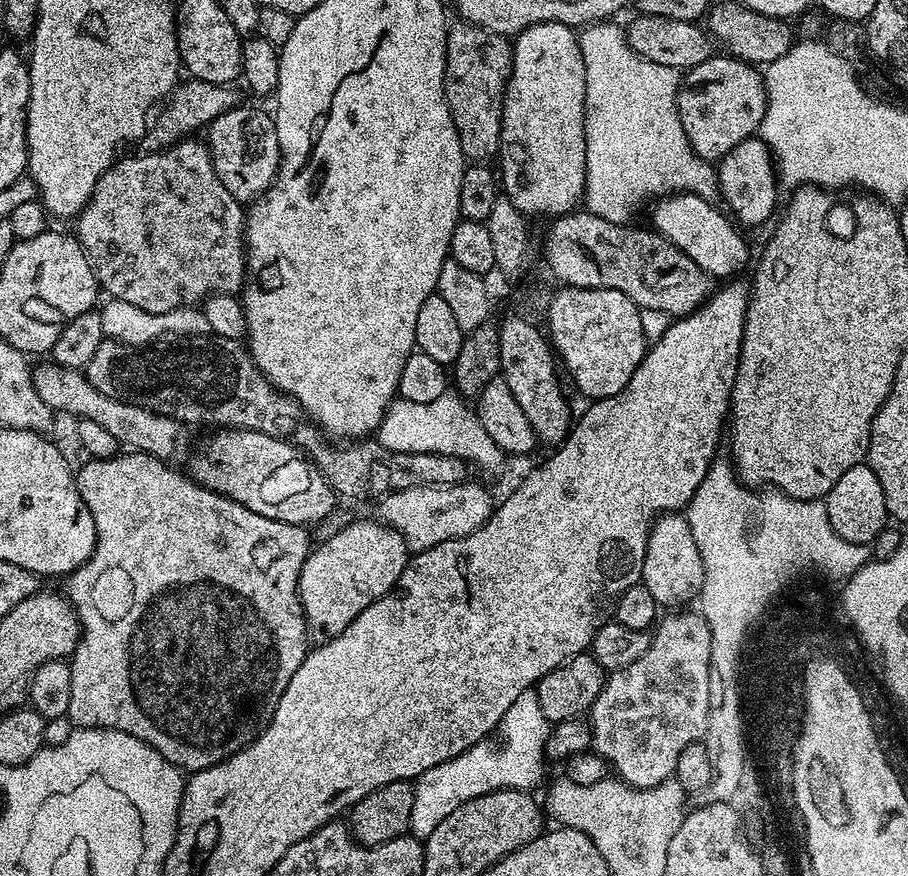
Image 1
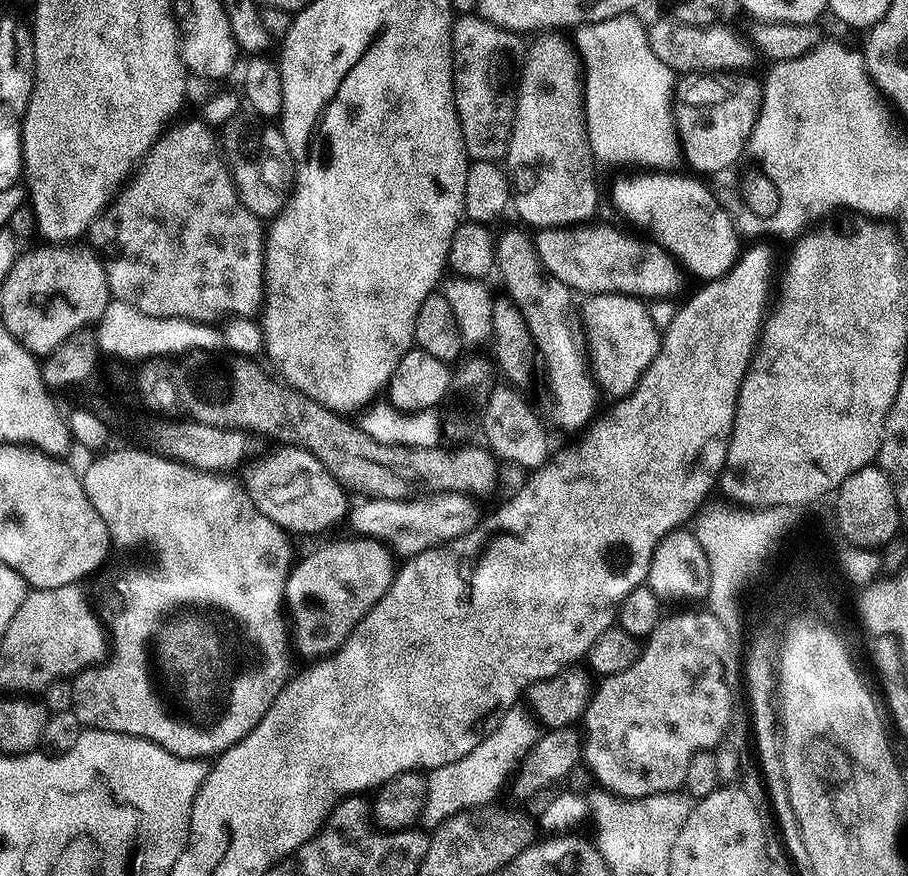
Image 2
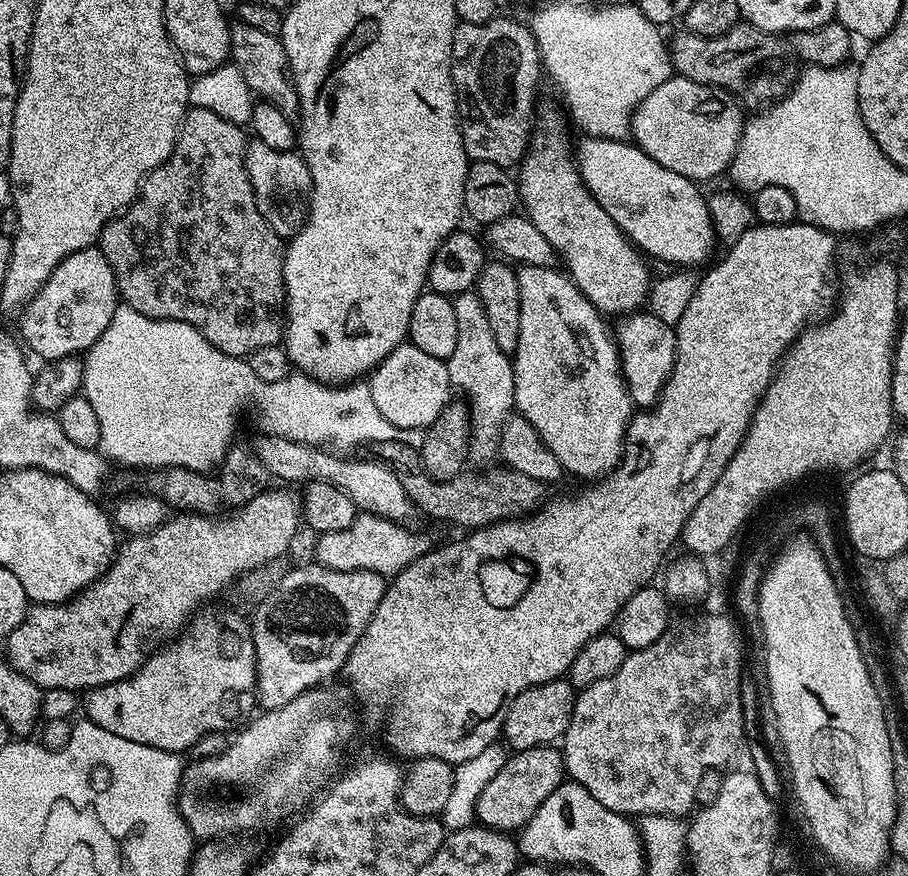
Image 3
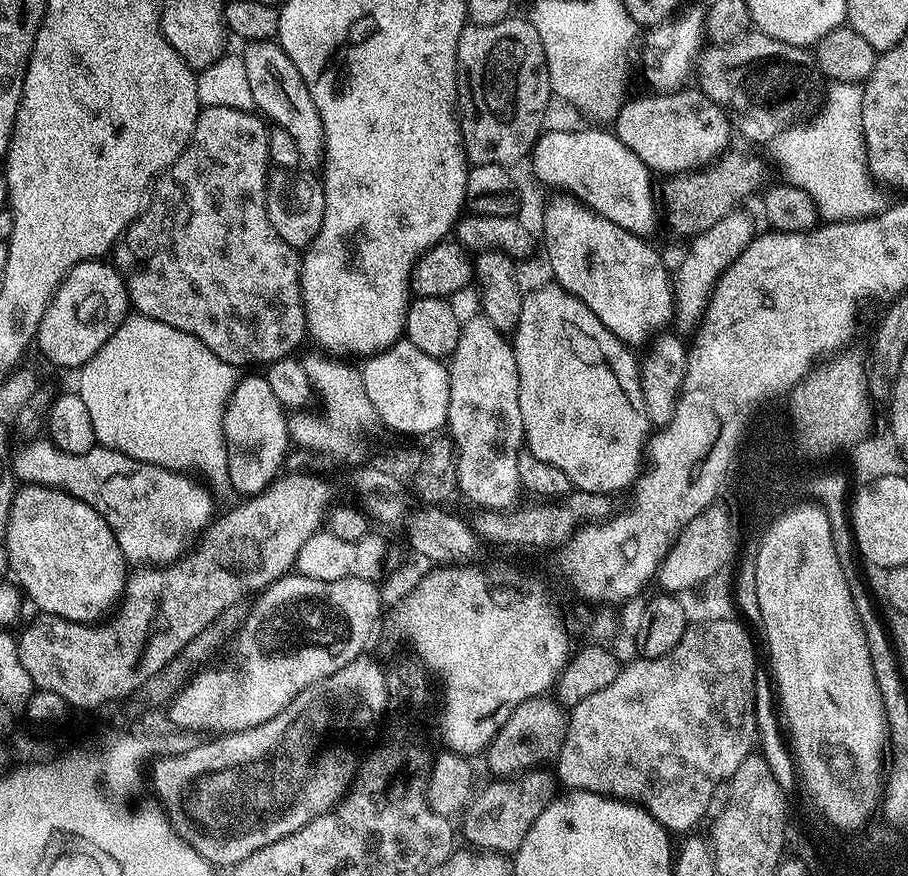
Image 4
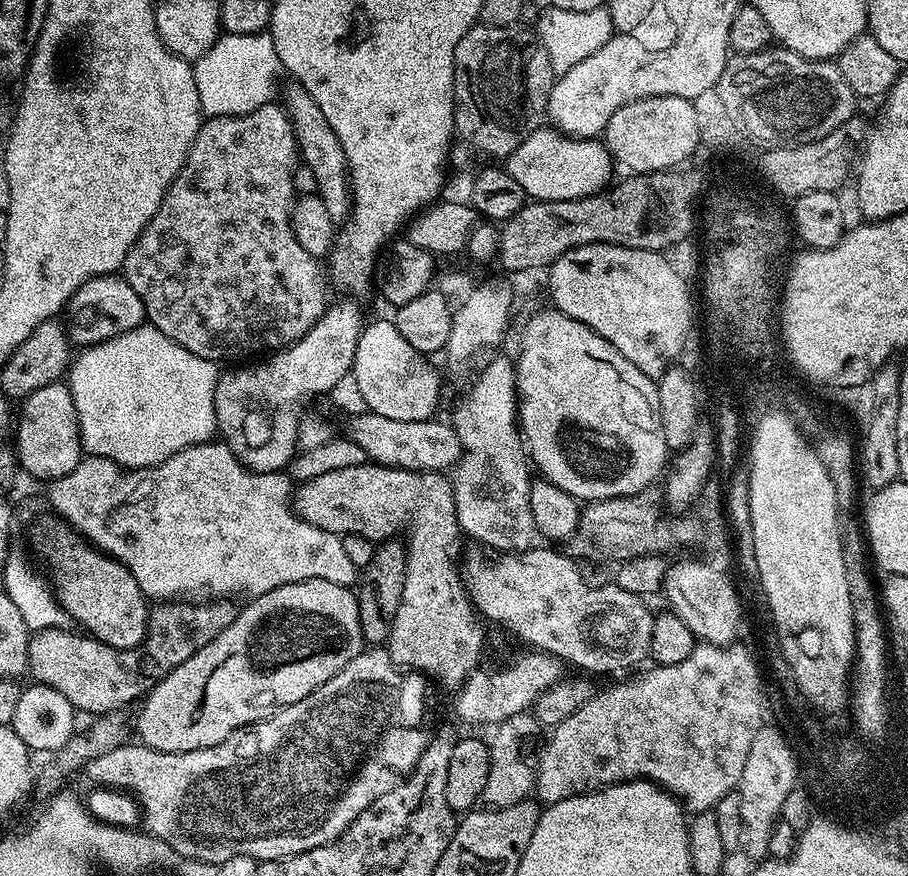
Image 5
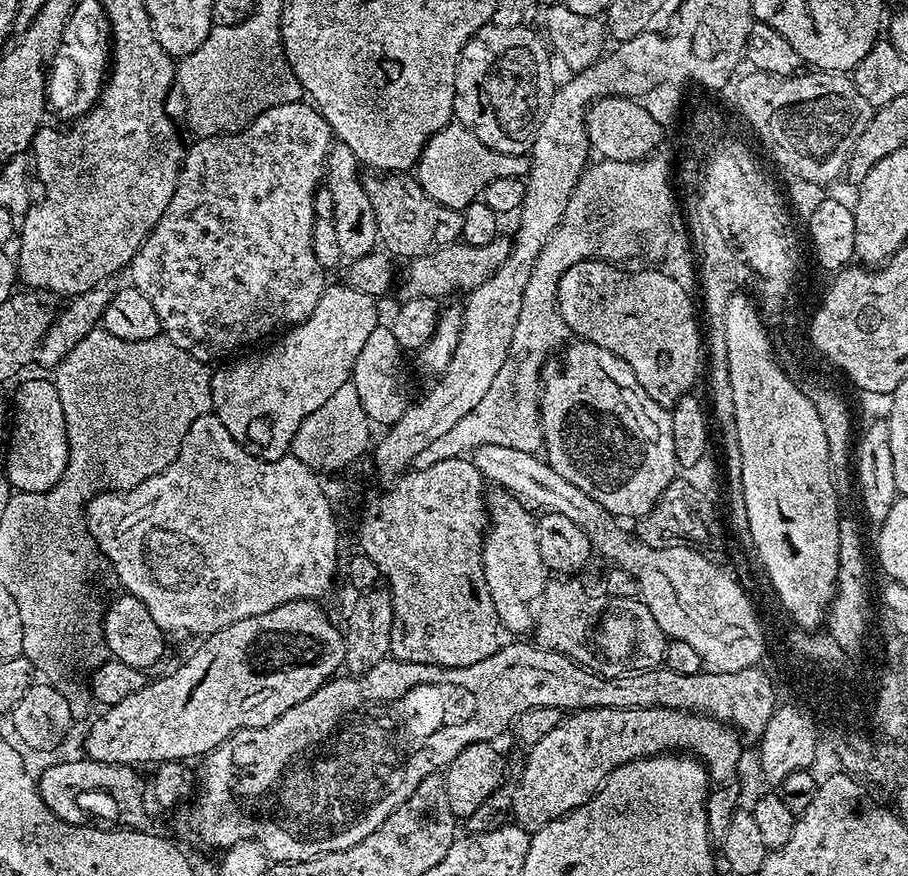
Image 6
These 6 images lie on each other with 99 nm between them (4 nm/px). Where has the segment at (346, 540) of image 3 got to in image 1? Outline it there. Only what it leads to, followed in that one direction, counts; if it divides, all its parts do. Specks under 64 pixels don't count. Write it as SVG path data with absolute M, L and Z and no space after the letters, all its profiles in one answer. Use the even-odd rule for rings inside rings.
M461 482L458 484L413 484L409 483L408 488L401 492L392 492L380 504L379 519L388 524L409 546L413 553L425 552L427 548L438 546L447 540L457 540L474 530L478 530L492 517L494 511L494 499L480 484L468 484Z

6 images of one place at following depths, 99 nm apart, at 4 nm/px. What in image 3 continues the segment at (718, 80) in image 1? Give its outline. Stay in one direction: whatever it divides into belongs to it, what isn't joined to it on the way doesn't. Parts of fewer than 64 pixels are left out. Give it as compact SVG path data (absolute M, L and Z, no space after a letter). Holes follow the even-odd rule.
M673 74L638 105L632 116L630 136L637 148L654 158L654 162L658 162L666 170L674 170L687 180L701 182L700 180L712 180L715 176L722 175L737 159L745 123L745 109L728 89L715 88L713 84L699 84L685 76Z

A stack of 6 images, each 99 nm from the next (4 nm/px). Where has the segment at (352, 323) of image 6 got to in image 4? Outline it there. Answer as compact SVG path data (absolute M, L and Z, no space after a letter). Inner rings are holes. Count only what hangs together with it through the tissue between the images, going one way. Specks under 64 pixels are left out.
M241 375L237 379L236 385L232 388L232 393L228 396L228 404L224 407L224 445L228 451L226 480L232 483L234 491L241 492L241 497L257 496L261 488L269 488L272 481L281 475L282 469L285 467L285 457L290 451L288 416L285 407L274 396L267 375Z

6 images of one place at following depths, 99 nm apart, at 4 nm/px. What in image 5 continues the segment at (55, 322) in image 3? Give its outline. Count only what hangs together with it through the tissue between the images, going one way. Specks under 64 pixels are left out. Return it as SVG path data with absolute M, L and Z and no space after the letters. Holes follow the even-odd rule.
M123 275L95 276L72 295L66 305L66 327L76 346L91 346L118 334L126 334L145 323L144 303L124 280Z

